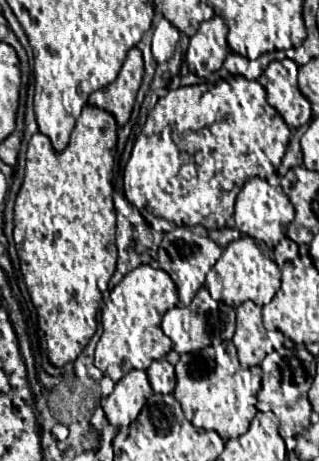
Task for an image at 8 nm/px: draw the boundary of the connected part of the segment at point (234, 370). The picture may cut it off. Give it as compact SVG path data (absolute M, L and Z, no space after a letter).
M231 340L222 341L214 349L209 346L203 351L197 351L197 353L181 355L179 363L175 365L175 376L176 385L173 395L181 403L187 421L191 421L195 427L213 429L213 431L219 433L219 437L223 441L235 439L235 437L243 435L249 429L249 423L257 413L255 403L257 403L257 391L261 387L261 367L253 366L249 367L249 369L243 369L239 365L237 350Z

